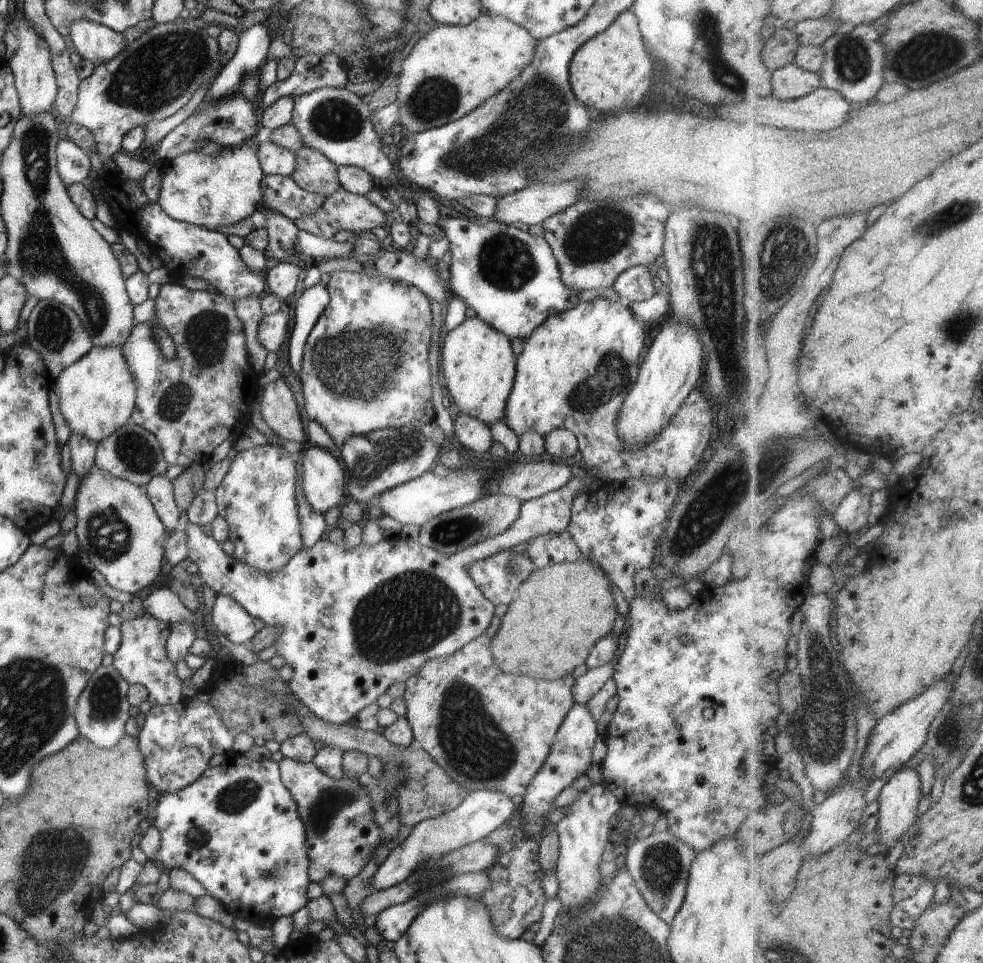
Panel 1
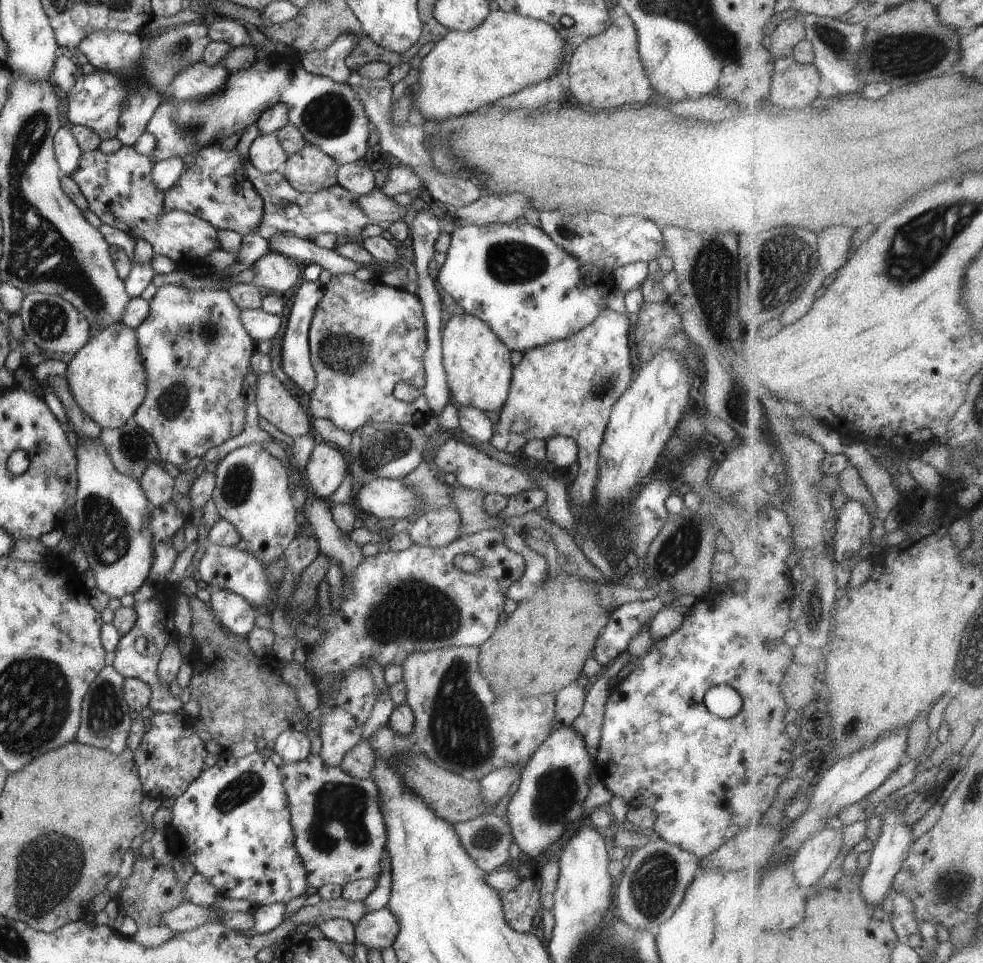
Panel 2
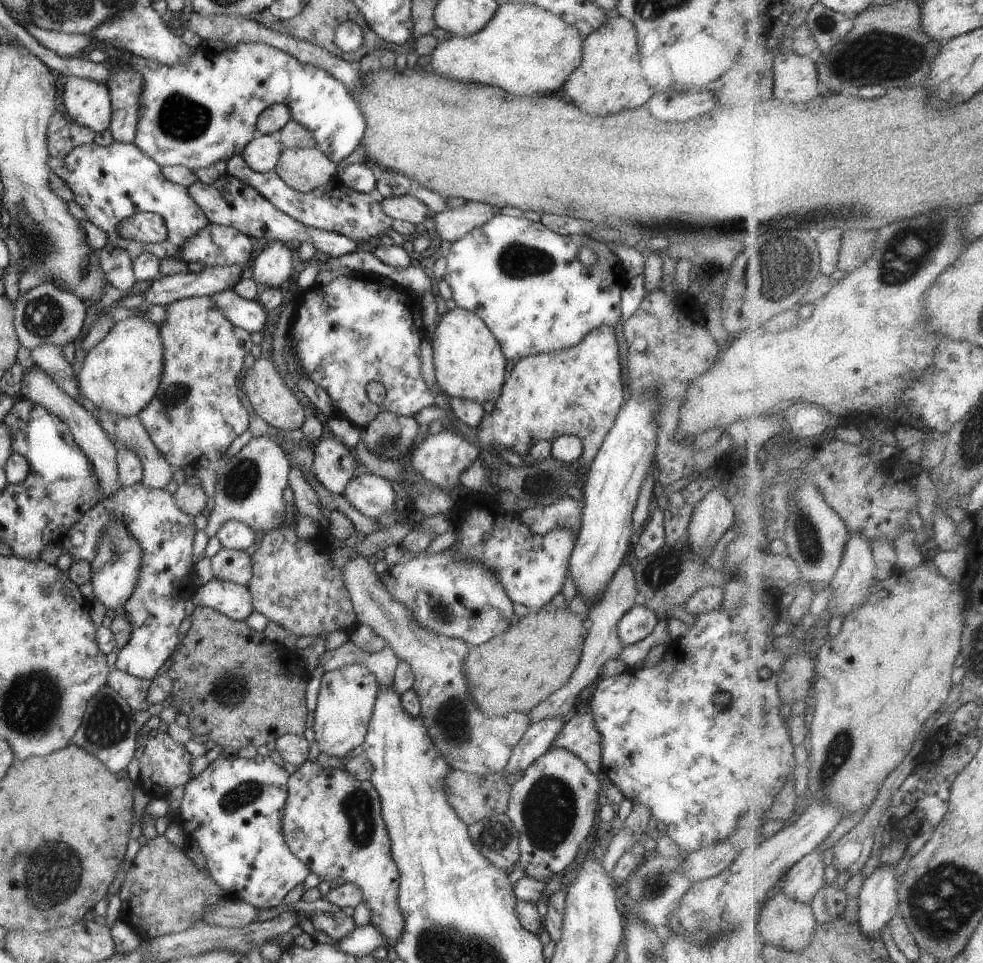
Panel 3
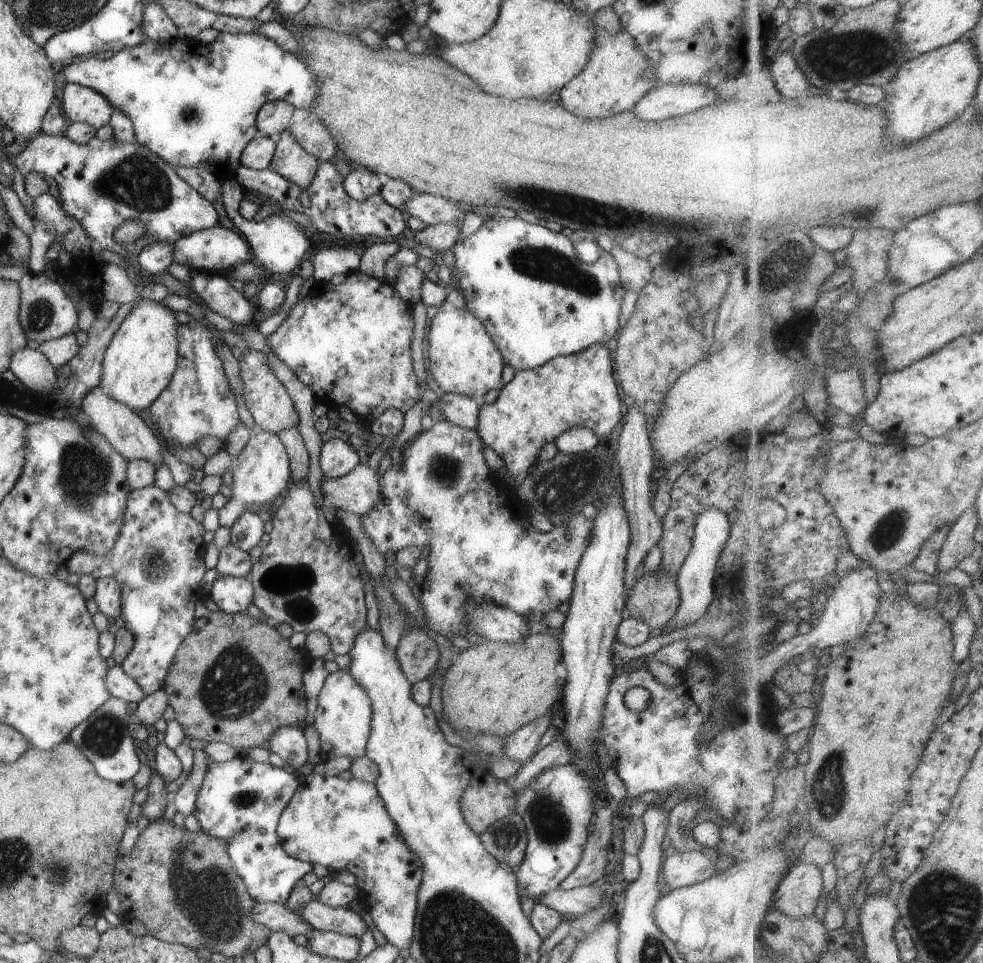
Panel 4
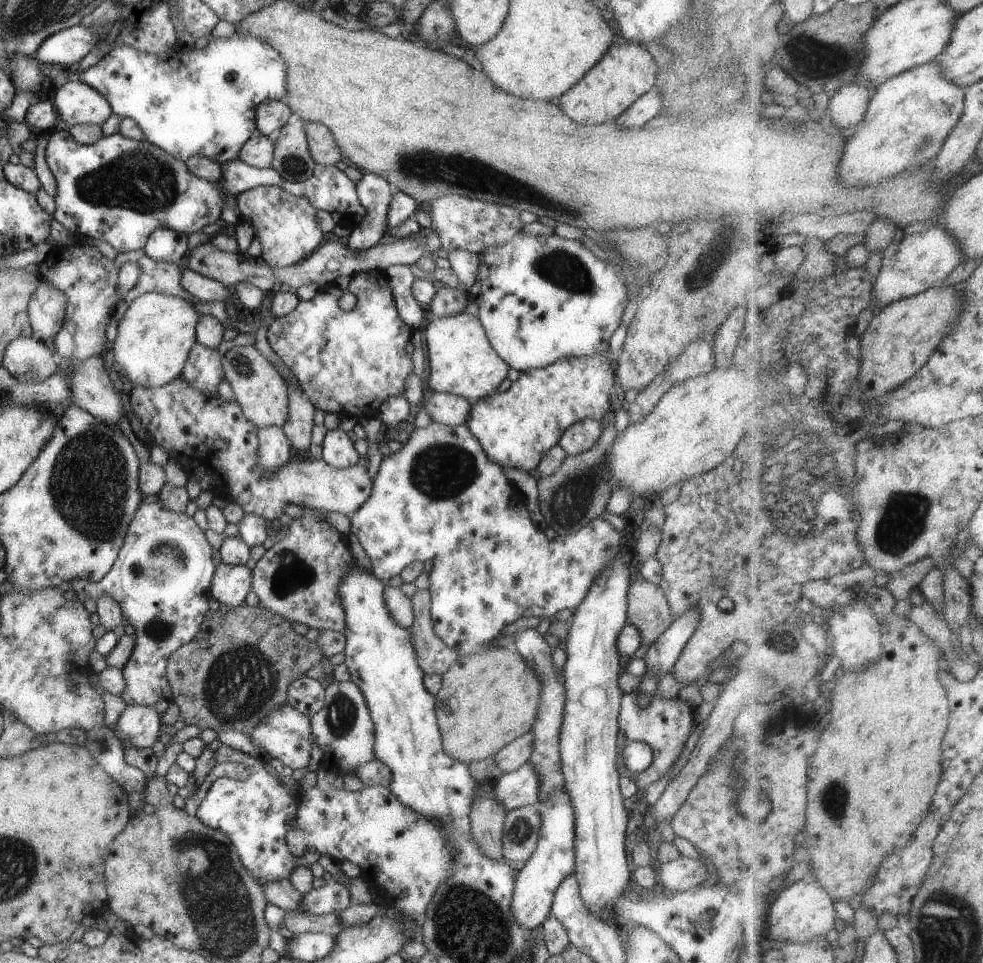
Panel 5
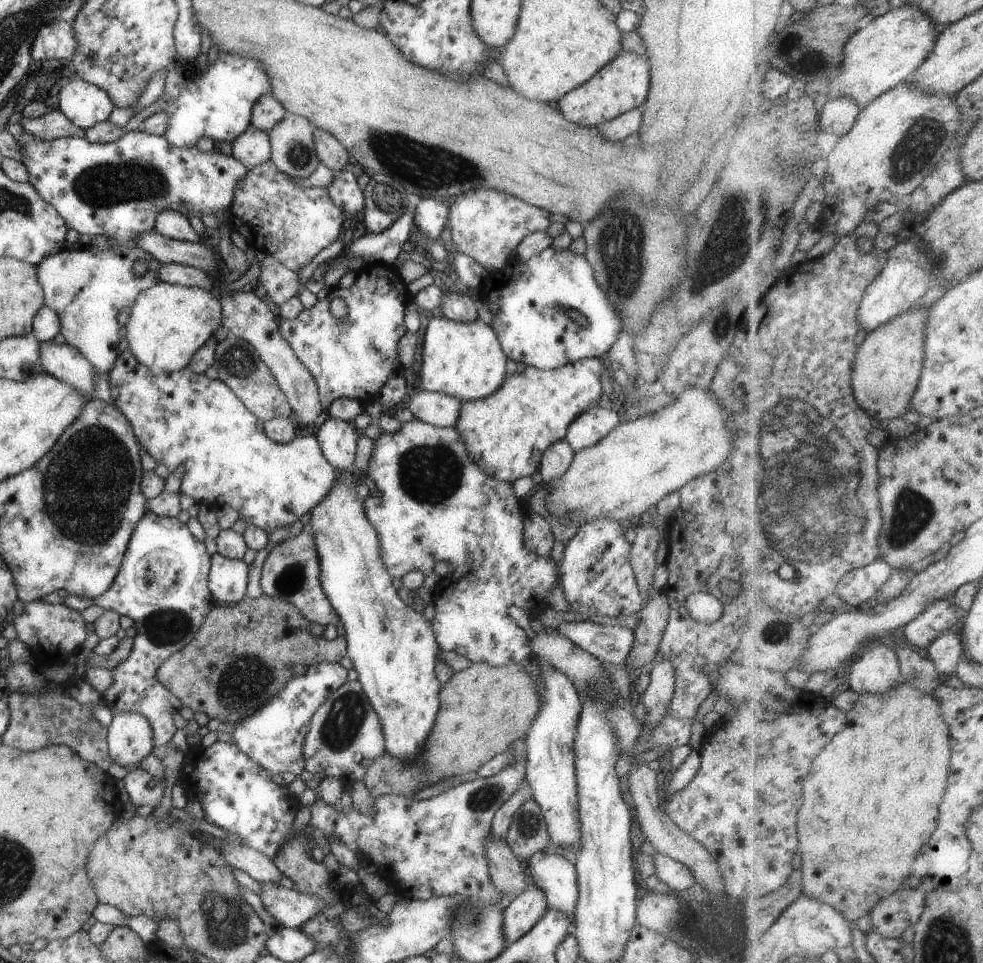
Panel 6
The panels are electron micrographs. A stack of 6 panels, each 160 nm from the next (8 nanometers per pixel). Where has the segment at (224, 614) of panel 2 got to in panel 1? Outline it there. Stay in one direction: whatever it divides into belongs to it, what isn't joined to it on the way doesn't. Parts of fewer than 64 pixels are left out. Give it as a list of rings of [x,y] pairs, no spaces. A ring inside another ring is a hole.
[[[217,595],[210,610],[210,620],[229,642],[241,644],[257,632],[251,617],[231,597]]]

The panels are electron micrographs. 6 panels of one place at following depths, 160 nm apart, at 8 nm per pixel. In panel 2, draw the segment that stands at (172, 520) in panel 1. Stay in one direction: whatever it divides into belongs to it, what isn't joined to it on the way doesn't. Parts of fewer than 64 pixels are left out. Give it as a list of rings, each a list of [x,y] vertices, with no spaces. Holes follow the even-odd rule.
[[[149,464],[137,482],[151,508],[159,508],[170,501],[173,479],[159,464]]]

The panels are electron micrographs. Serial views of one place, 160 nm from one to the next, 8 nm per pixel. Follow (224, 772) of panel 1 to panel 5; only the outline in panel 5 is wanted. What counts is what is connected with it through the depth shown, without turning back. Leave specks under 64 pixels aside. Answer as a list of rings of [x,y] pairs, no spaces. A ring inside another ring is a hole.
[[[222,744],[213,752],[213,762],[215,765],[220,762],[241,762],[250,767],[251,773],[243,781],[232,781],[226,777],[213,780],[194,816],[206,827],[221,831],[230,840],[240,862],[259,886],[267,881],[287,879],[295,867],[309,867],[317,861],[320,856],[317,851],[307,850],[299,856],[289,852],[285,835],[294,818],[296,796],[287,794],[285,786],[277,780],[281,778],[271,776],[263,767],[261,758],[251,757]]]

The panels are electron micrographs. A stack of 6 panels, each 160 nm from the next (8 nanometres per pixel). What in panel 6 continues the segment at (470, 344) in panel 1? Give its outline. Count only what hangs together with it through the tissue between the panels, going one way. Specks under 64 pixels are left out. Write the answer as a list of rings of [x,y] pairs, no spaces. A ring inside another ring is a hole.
[[[431,318],[421,344],[419,387],[425,391],[473,401],[493,395],[506,380],[506,358],[492,328],[479,318],[459,323],[447,318]]]

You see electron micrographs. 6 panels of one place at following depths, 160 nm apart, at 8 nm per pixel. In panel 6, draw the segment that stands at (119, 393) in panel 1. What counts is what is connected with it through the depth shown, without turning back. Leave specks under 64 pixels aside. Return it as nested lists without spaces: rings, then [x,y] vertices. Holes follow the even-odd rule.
[[[162,281],[139,292],[125,323],[127,350],[135,362],[155,376],[188,366],[191,356],[220,326],[220,302],[201,288],[185,288]]]

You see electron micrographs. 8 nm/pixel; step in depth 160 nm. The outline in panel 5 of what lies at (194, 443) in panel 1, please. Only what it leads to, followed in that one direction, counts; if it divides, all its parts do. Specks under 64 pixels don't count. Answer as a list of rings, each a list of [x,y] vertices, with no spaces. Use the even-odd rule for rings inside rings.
[[[193,343],[179,377],[208,397],[217,395],[216,386],[223,380],[219,353],[200,343]]]

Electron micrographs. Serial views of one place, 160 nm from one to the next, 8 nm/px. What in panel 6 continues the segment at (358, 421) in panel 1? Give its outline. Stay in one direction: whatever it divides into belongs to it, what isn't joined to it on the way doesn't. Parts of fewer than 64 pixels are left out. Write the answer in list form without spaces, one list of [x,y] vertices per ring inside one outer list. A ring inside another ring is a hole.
[[[377,264],[356,272],[355,282],[349,288],[335,286],[328,290],[327,296],[321,302],[315,302],[308,309],[302,308],[295,318],[278,319],[277,332],[289,344],[293,356],[313,376],[323,410],[327,410],[329,404],[337,398],[357,400],[364,406],[378,398],[387,376],[391,376],[391,372],[397,372],[402,367],[398,360],[397,343],[407,332],[403,317],[404,308],[409,301],[411,296],[403,285],[397,269],[392,265]],[[334,298],[341,298],[345,302],[347,314],[344,320],[332,316],[329,312],[330,302]]]

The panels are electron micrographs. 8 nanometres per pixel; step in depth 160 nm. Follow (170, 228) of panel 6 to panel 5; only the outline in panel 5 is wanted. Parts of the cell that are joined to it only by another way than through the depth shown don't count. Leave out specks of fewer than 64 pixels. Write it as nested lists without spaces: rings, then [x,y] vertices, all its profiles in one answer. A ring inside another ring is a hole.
[[[159,227],[151,231],[142,249],[153,260],[179,263],[187,250],[187,238],[188,235]]]

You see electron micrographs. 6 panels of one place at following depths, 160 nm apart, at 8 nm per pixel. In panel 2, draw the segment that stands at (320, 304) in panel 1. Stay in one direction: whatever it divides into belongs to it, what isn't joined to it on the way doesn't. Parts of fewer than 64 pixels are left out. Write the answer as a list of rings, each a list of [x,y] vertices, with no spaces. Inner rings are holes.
[[[319,280],[303,282],[299,286],[299,290],[293,296],[293,306],[285,324],[285,332],[283,332],[283,344],[281,344],[281,366],[284,373],[295,383],[295,385],[308,395],[315,388],[315,376],[313,368],[310,364],[308,352],[308,330],[311,318],[315,312],[317,302],[323,296],[323,285]]]

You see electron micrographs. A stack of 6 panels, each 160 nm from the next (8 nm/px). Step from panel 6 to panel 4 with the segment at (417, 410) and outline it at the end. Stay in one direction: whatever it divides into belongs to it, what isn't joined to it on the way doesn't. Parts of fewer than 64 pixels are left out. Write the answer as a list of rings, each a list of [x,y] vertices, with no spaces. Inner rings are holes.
[[[444,393],[439,398],[439,410],[445,417],[444,421],[451,422],[460,428],[476,429],[479,406],[472,398],[455,393]]]

